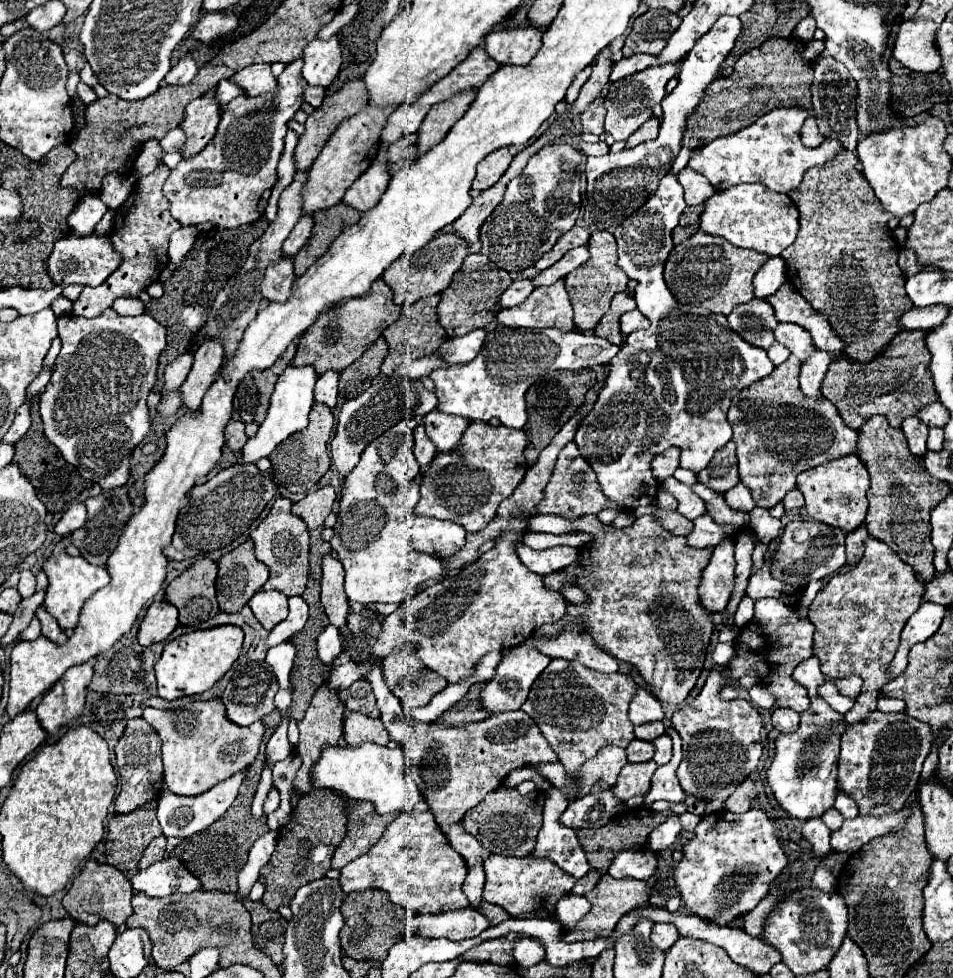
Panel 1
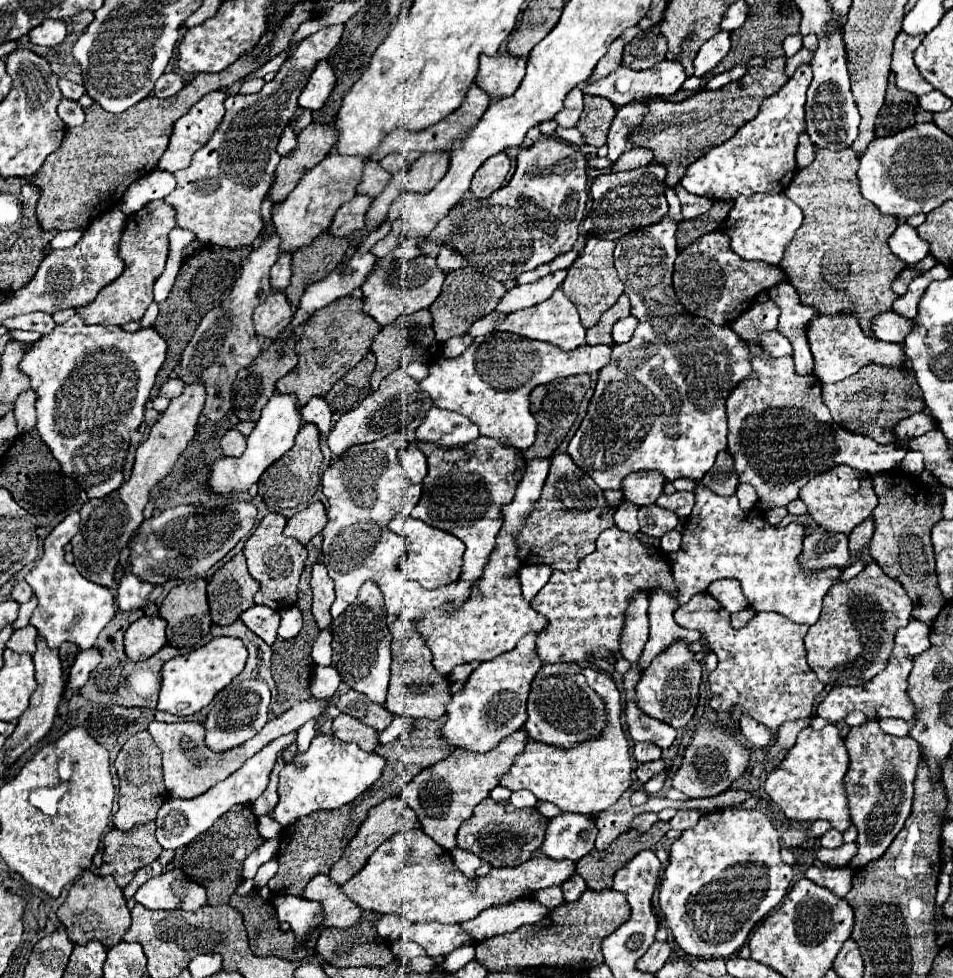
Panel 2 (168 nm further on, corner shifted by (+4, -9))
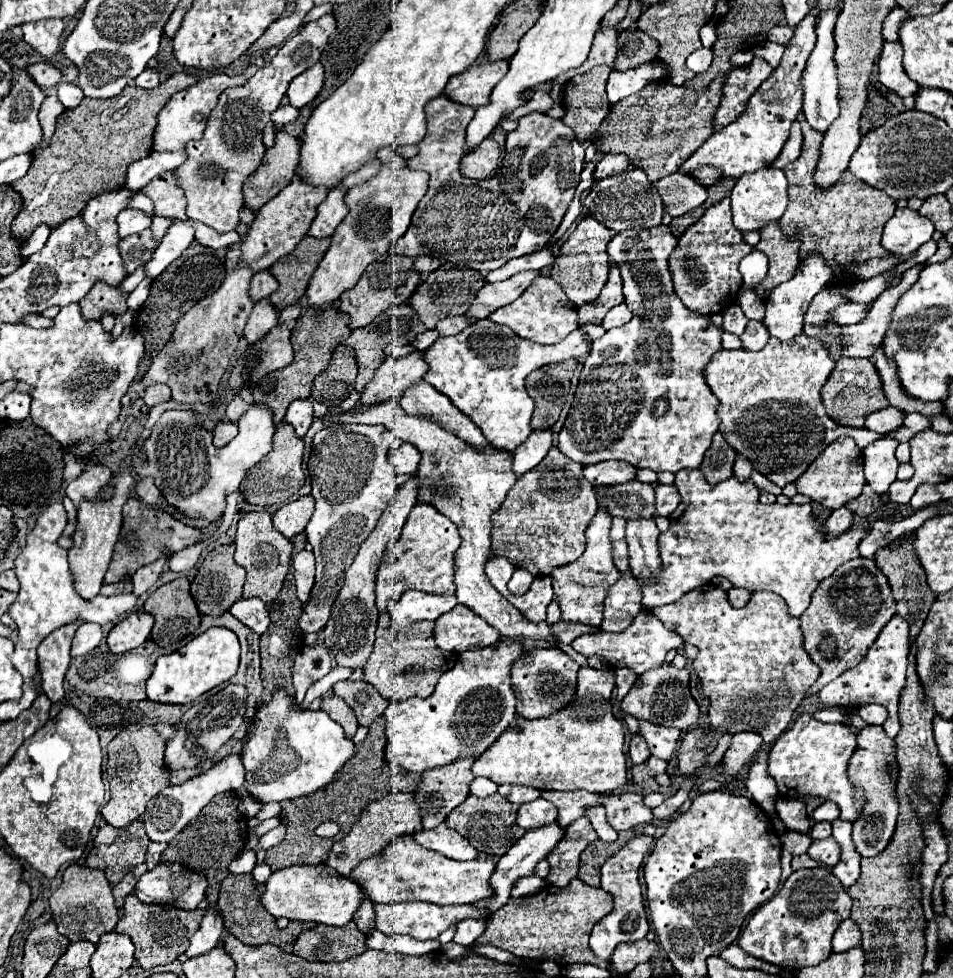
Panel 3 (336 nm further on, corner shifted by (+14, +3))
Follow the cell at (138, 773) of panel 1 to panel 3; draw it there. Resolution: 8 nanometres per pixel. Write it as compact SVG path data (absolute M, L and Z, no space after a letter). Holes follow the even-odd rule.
M152 726L134 732L124 730L108 744L106 774L110 784L110 800L104 804L100 814L110 826L114 828L130 826L144 814L148 800L166 786L170 786L170 772L162 764L162 750L164 750L164 738Z

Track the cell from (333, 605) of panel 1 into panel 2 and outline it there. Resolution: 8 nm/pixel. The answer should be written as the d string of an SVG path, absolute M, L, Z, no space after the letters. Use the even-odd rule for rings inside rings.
M314 564L312 566L312 596L314 596L314 604L312 604L312 614L320 626L320 630L326 630L332 624L332 616L330 616L330 606L334 602L334 582L328 576L328 570L324 564Z

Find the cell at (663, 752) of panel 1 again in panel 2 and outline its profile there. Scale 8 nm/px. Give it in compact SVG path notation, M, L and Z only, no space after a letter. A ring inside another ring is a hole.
M666 762L666 768L662 770L662 772L658 772L656 776L652 776L646 784L644 784L644 790L648 792L648 794L658 794L662 788L664 788L664 780L666 780L666 776L668 776L668 770L670 770L670 762Z

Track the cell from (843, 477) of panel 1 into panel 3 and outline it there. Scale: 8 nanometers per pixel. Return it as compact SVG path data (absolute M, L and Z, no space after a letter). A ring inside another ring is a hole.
M840 436L830 446L824 448L824 452L808 466L808 470L794 484L800 494L806 494L814 502L818 502L830 510L836 510L836 508L846 506L850 500L858 498L858 494L862 492L862 486L866 484L862 462L864 462L862 450L856 446L854 438Z

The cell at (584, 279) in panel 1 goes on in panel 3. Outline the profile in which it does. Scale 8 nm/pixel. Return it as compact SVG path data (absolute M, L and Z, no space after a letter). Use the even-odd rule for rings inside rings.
M586 216L578 222L576 230L562 244L560 254L552 264L552 278L562 286L566 296L576 306L582 306L586 302L594 302L594 298L598 298L602 286L606 284L608 270L610 270L610 258L608 258L606 246L610 240L612 240L610 230L606 226L602 226L598 220L594 220L592 216Z

